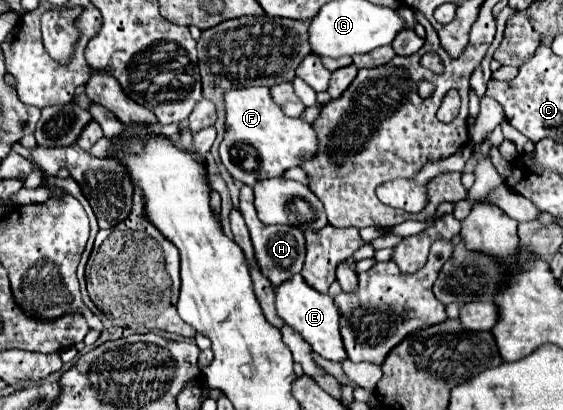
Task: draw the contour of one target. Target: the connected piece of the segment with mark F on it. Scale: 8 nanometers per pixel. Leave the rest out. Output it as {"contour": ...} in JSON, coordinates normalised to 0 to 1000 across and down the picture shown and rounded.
{"contour":[[[414,215],[396,229],[396,254],[400,332],[389,351],[389,380],[417,439],[449,454],[460,439],[499,429],[510,410],[528,405],[563,371],[563,332],[552,302],[506,283],[481,244],[478,215]]]}

